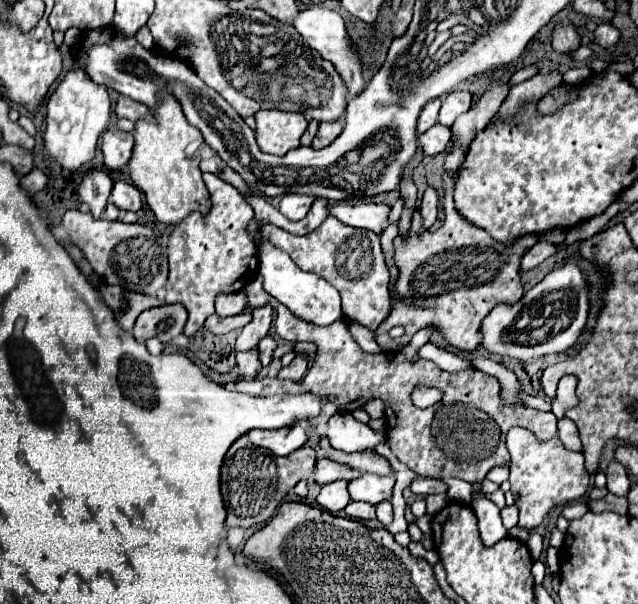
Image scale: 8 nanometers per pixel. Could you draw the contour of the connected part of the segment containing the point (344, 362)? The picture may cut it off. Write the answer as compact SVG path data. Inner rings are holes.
M260 273L244 289L248 297L248 307L244 311L254 311L268 303L278 313L276 333L284 341L310 341L318 347L314 363L306 377L298 383L276 379L255 379L234 381L226 387L240 393L255 396L276 395L276 393L316 393L326 397L320 417L312 419L312 425L326 423L336 411L354 411L354 405L366 405L372 397L382 399L386 405L386 443L392 453L408 469L422 477L458 477L468 483L480 483L492 467L510 467L510 455L506 449L506 433L512 427L524 427L532 431L538 439L552 439L558 435L558 419L552 413L540 413L536 409L526 409L522 405L506 407L502 405L498 393L500 385L494 377L482 371L460 371L448 373L438 369L432 361L418 359L408 361L400 353L364 353L360 345L350 335L346 321L334 321L332 325L320 327L304 319L298 319L280 305L278 299L272 299L264 291ZM418 387L436 387L442 391L442 399L428 407L420 409L412 403L412 391Z

